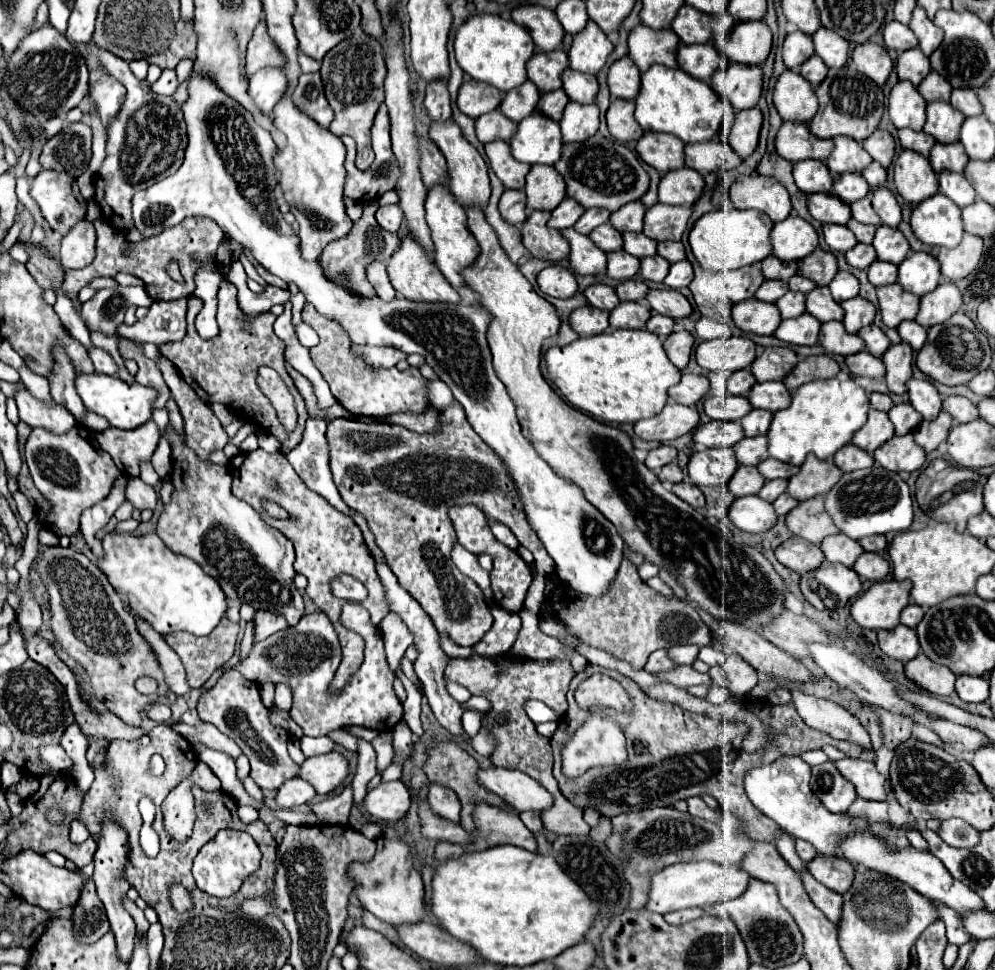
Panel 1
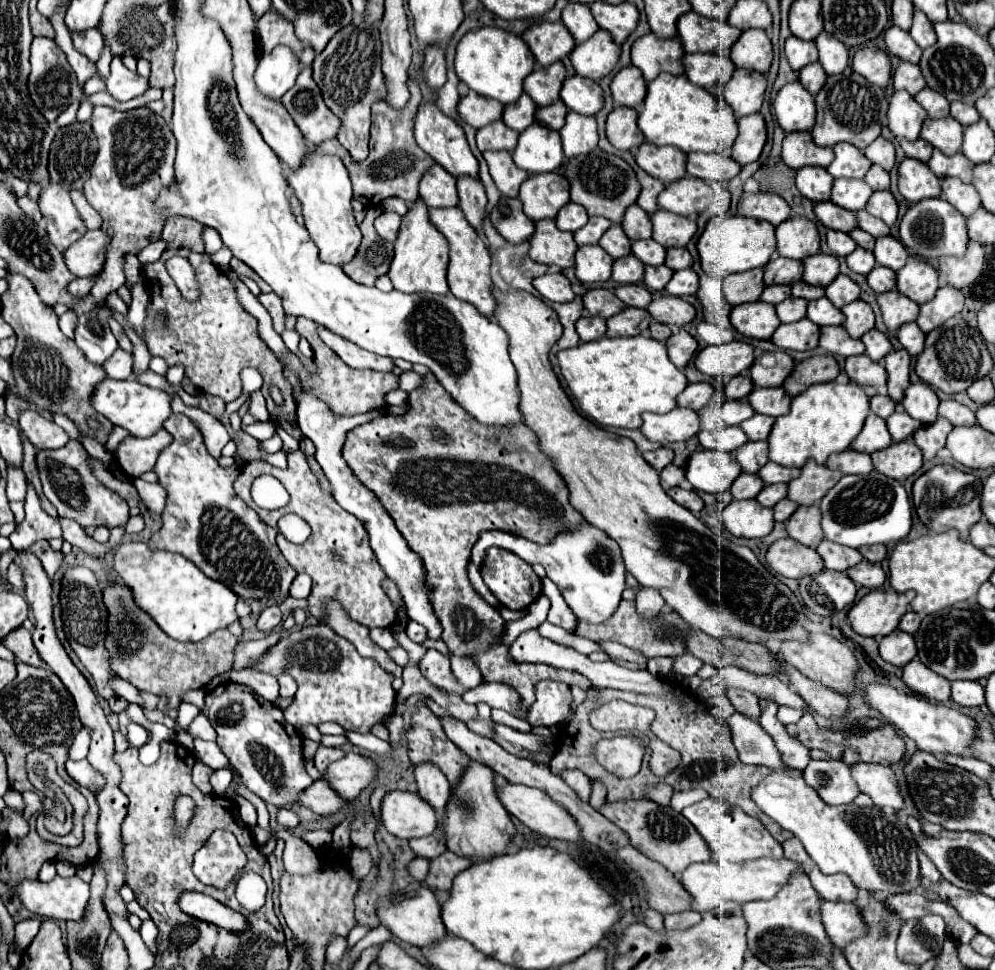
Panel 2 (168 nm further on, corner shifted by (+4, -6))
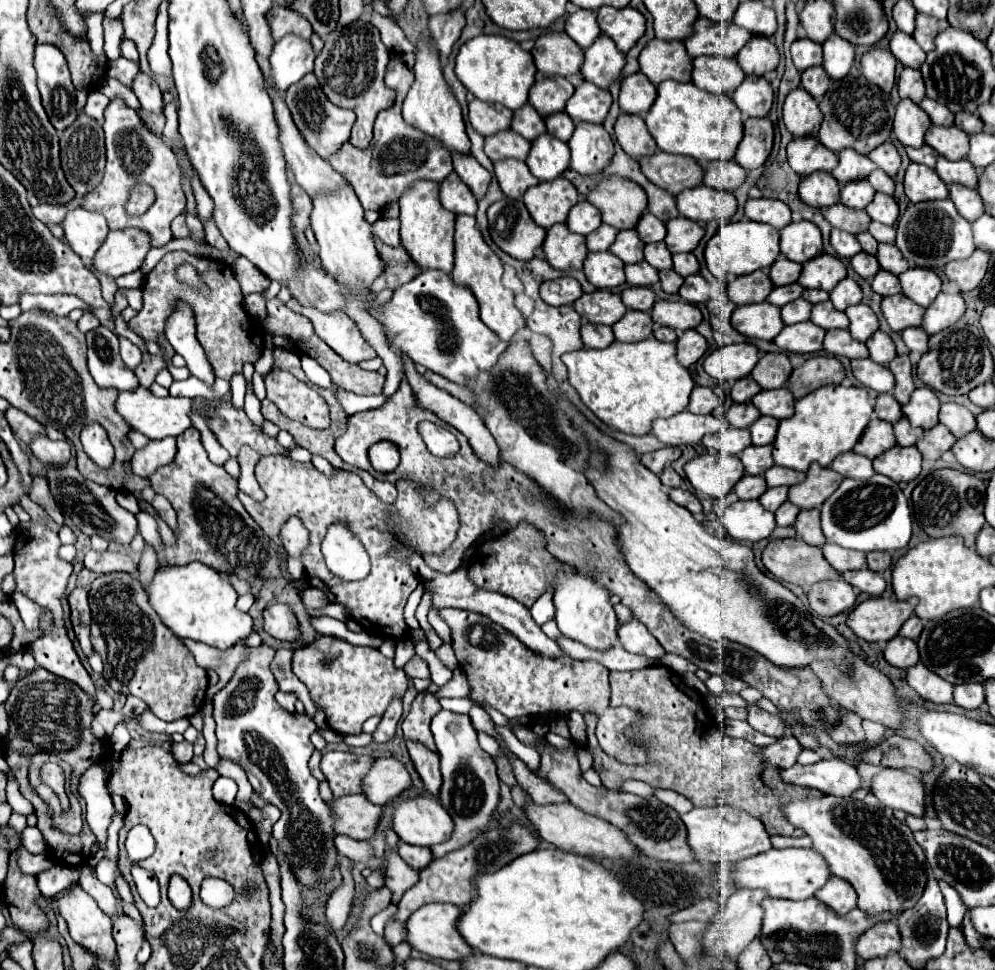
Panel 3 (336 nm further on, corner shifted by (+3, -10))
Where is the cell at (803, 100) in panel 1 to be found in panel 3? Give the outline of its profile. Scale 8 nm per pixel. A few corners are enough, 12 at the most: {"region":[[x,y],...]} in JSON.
{"region":[[804,88],[786,96],[782,118],[792,136],[816,136],[818,104]]}

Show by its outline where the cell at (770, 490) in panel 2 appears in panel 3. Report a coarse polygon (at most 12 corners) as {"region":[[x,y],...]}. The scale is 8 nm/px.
{"region":[[788,486],[768,488],[758,500],[776,512],[788,498]]}

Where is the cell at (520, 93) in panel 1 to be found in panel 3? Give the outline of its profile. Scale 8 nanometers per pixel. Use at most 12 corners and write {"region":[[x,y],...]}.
{"region":[[530,104],[514,110],[510,128],[526,140],[546,132]]}

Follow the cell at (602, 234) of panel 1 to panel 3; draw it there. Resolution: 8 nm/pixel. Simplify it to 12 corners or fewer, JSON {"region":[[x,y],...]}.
{"region":[[620,230],[610,252],[624,264],[644,258],[638,232]]}

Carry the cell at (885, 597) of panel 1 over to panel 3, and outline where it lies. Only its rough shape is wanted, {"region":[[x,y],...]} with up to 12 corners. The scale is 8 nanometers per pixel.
{"region":[[870,598],[846,624],[866,642],[888,642],[914,600]]}

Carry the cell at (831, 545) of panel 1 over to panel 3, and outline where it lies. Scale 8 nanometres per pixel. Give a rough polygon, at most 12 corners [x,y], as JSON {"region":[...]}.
{"region":[[836,544],[822,546],[834,570],[866,568],[864,552],[848,552]]}

